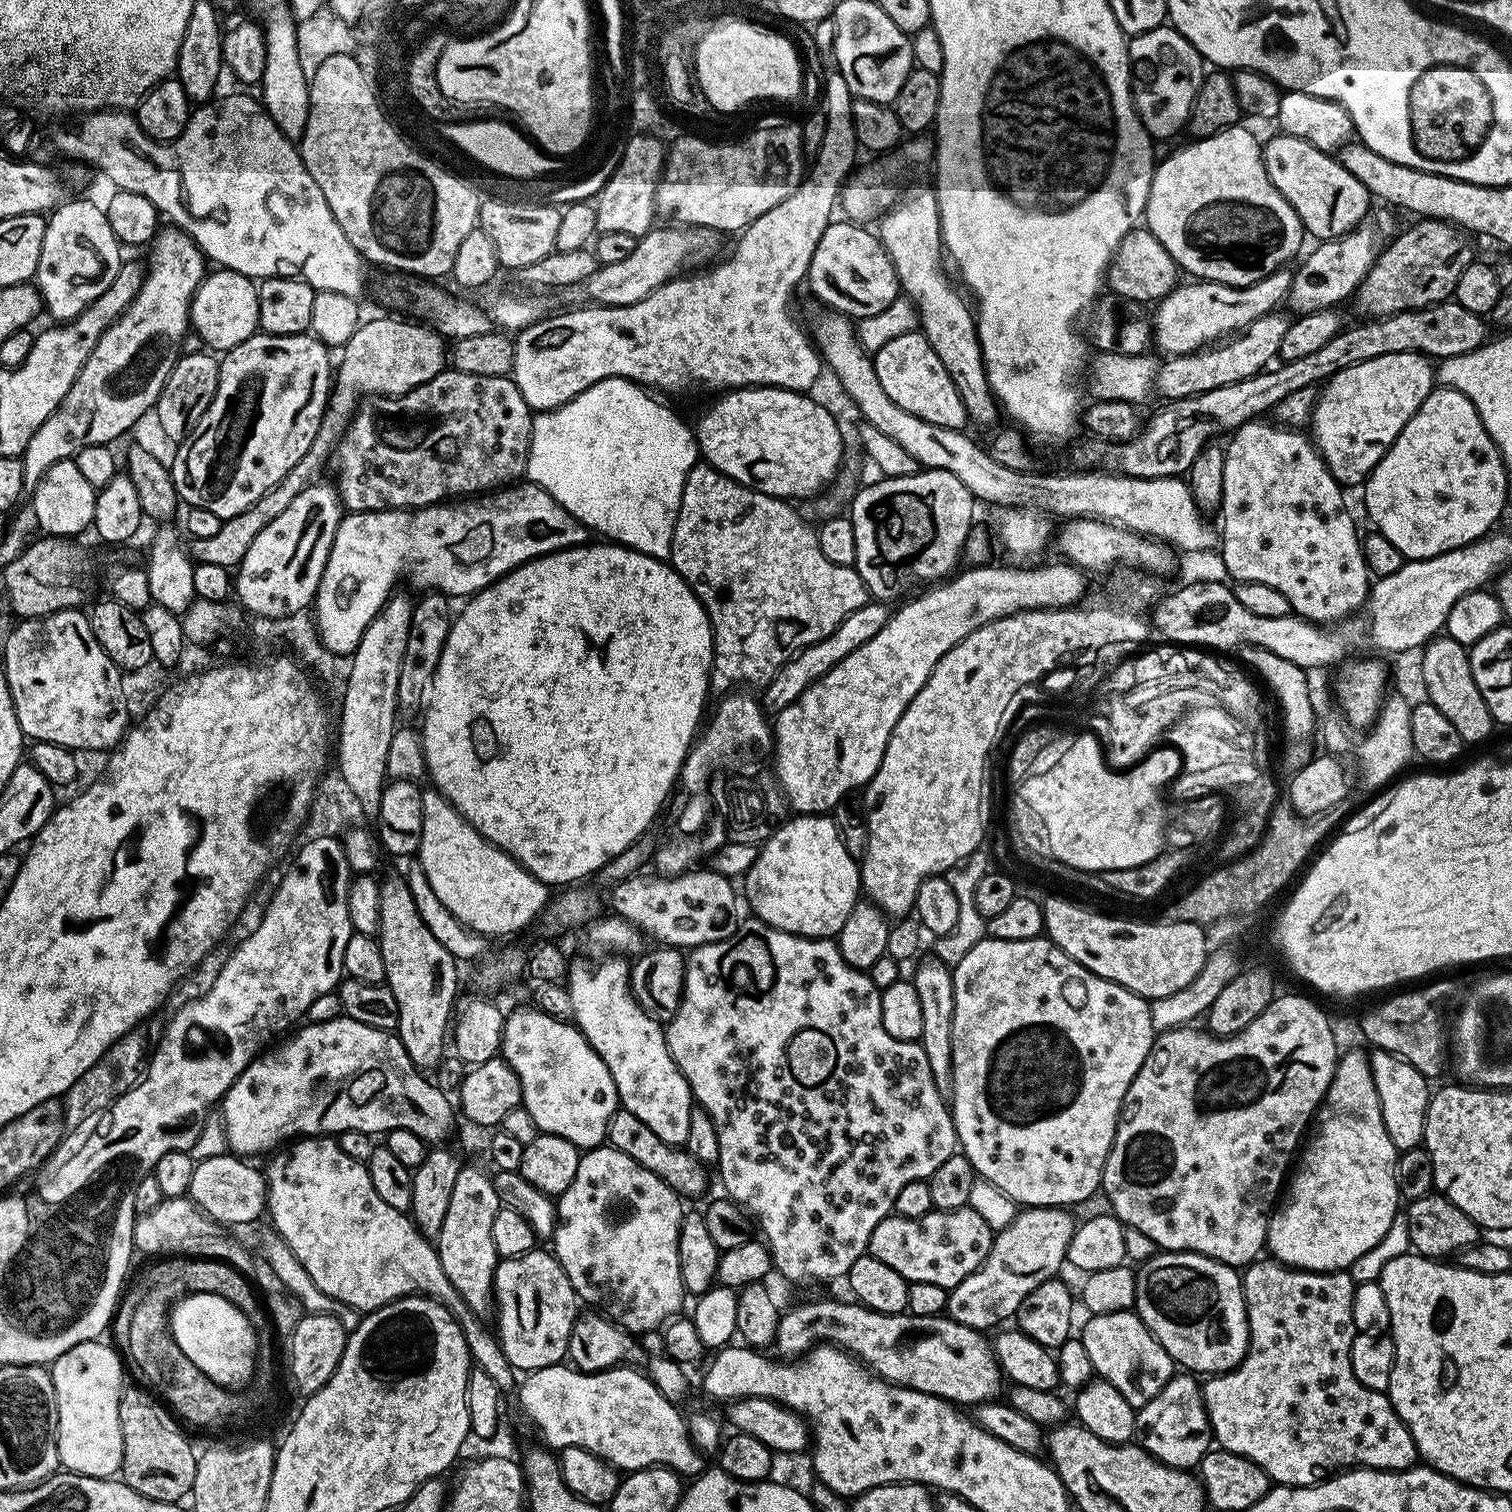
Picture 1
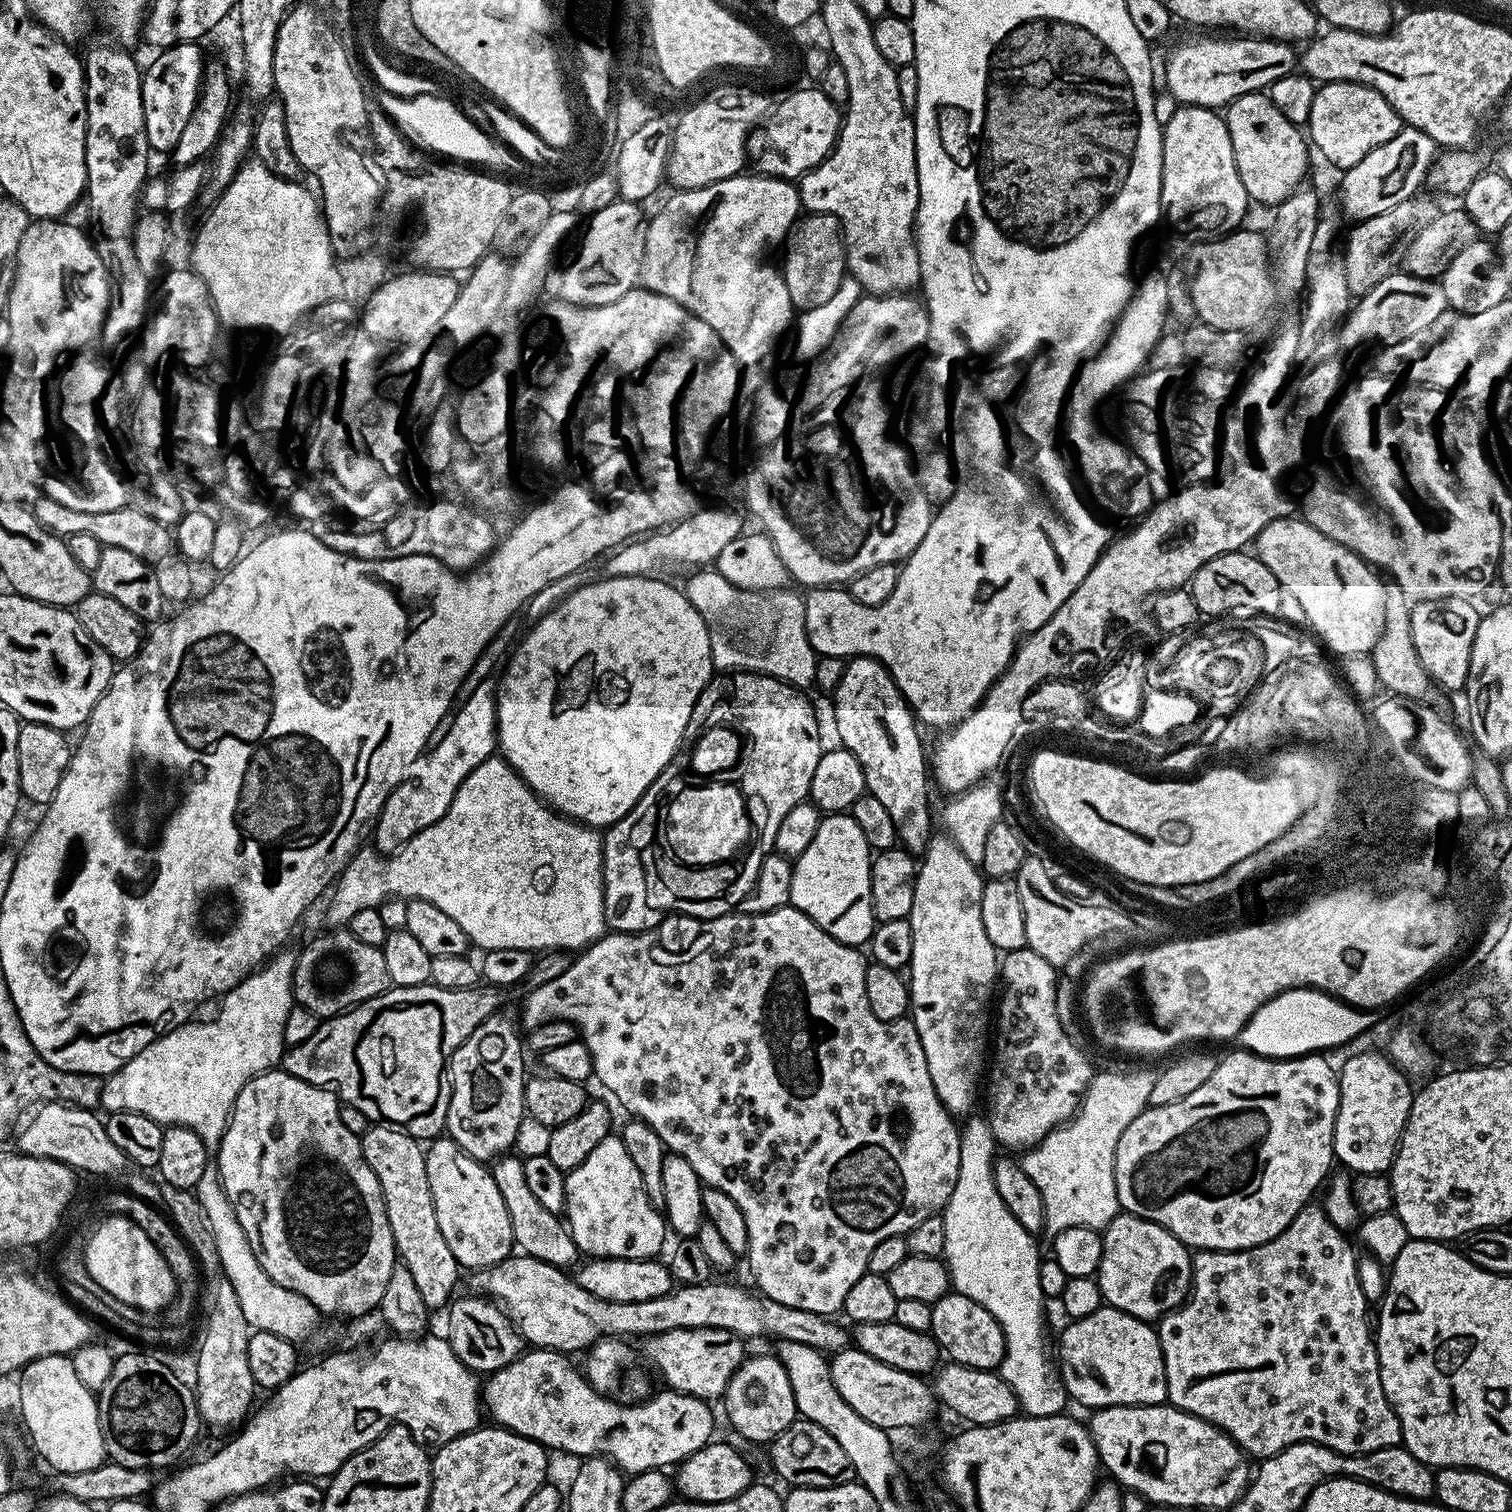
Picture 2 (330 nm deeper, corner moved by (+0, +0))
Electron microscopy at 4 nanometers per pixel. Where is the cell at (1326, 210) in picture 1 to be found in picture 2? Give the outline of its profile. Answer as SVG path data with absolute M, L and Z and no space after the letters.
M1264 92L1242 94L1226 108L1230 142L1234 146L1234 162L1242 178L1249 201L1275 206L1294 189L1305 183L1310 144L1305 133L1291 124Z

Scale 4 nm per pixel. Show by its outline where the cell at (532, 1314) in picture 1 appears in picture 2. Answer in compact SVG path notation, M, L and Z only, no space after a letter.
M488 1298L472 1299L476 1300L457 1299L447 1309L449 1312L446 1339L452 1345L454 1354L466 1367L477 1374L491 1374L520 1359L522 1341L519 1332L499 1304Z

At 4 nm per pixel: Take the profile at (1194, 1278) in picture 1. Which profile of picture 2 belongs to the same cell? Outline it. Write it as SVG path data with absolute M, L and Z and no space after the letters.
M1117 1214L1103 1229L1102 1235L1102 1262L1094 1278L1100 1284L1107 1307L1122 1310L1139 1320L1156 1322L1189 1299L1192 1291L1193 1253L1173 1232L1141 1216Z

